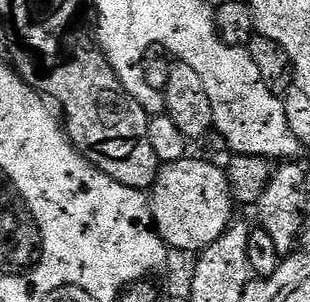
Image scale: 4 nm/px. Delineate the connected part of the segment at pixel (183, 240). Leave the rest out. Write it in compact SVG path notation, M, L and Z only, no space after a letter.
M194 156L160 165L159 175L155 177L149 191L151 221L160 240L172 251L184 250L185 253L191 254L190 256L198 255L200 250L209 248L209 244L213 244L231 225L233 201L224 171L222 165L214 166L213 163Z

